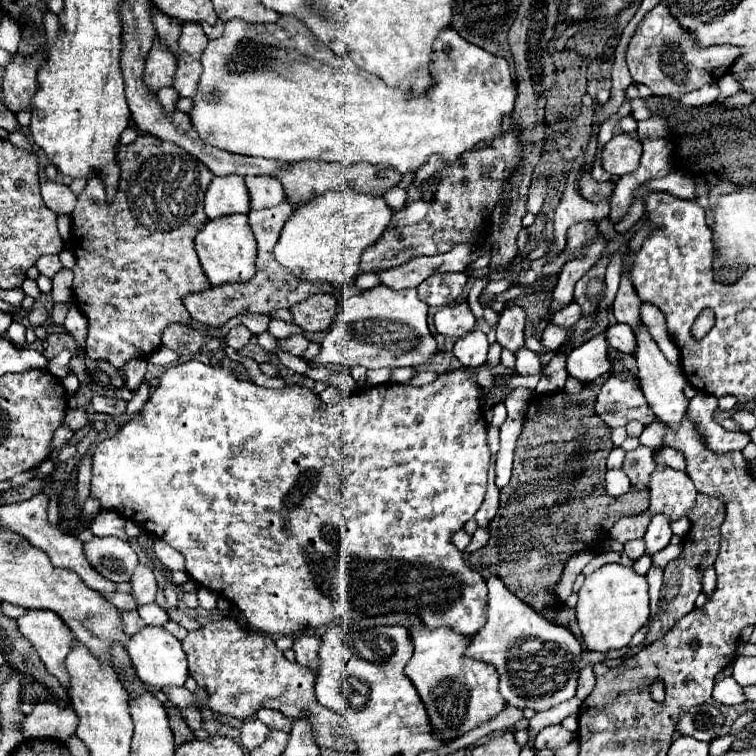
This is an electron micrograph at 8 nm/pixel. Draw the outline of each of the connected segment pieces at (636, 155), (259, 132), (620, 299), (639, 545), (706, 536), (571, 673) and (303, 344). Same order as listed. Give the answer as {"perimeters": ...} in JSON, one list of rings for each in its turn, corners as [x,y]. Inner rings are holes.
{"perimeters":[[[[615,134],[603,150],[603,168],[609,174],[623,176],[639,164],[641,142],[629,134]]],[[[281,16],[277,22],[273,24],[247,24],[243,20],[229,20],[225,24],[225,32],[221,38],[217,40],[209,40],[203,56],[201,56],[201,64],[203,64],[203,74],[201,74],[201,82],[199,82],[199,90],[193,98],[195,106],[191,110],[191,122],[197,128],[199,136],[211,144],[217,146],[221,150],[233,152],[233,154],[245,154],[245,156],[259,156],[259,158],[271,158],[271,160],[281,160],[281,162],[299,162],[299,160],[325,160],[325,162],[341,162],[341,164],[357,164],[357,162],[369,162],[369,164],[385,164],[395,168],[399,174],[415,174],[421,166],[427,164],[427,160],[437,154],[441,156],[447,164],[453,164],[455,160],[461,158],[463,152],[475,148],[477,144],[485,142],[491,144],[503,128],[503,120],[507,116],[511,116],[513,108],[515,108],[515,100],[517,100],[517,88],[513,84],[511,78],[511,70],[505,58],[501,56],[493,56],[487,50],[463,40],[455,30],[445,28],[441,30],[439,38],[435,38],[433,44],[433,54],[431,54],[431,76],[433,82],[431,88],[427,88],[423,94],[417,96],[409,96],[409,86],[411,86],[411,76],[405,78],[399,86],[387,86],[381,78],[367,74],[365,70],[357,68],[353,62],[345,60],[345,58],[337,58],[325,44],[313,40],[311,32],[303,26],[303,22],[295,16]]],[[[625,270],[621,274],[619,292],[617,292],[615,302],[611,306],[615,320],[623,322],[623,324],[631,324],[635,328],[635,322],[639,320],[639,304],[641,304],[641,300],[635,294],[635,288],[633,288],[633,282],[631,282],[631,272]]],[[[631,540],[625,544],[625,554],[631,558],[631,560],[637,560],[645,554],[645,542],[643,540]]],[[[699,494],[699,502],[695,504],[695,510],[691,510],[691,514],[687,514],[687,518],[693,522],[693,528],[683,538],[681,556],[671,560],[665,566],[665,580],[663,580],[661,598],[659,598],[659,612],[647,622],[649,632],[647,632],[645,642],[643,642],[645,646],[659,640],[667,630],[671,630],[671,626],[681,616],[685,616],[687,612],[691,612],[695,608],[695,598],[701,592],[703,570],[715,562],[717,552],[719,552],[719,528],[725,520],[725,504],[719,498]]],[[[489,574],[485,580],[489,588],[487,620],[483,628],[471,636],[465,656],[489,662],[499,672],[499,692],[509,706],[549,710],[575,696],[577,688],[577,660],[581,654],[579,640],[563,626],[547,622],[529,604],[511,594],[505,584]]],[[[295,334],[295,336],[289,336],[289,338],[285,338],[285,340],[279,340],[279,344],[281,344],[283,350],[287,350],[287,352],[291,352],[291,354],[295,354],[295,356],[303,356],[303,352],[307,350],[307,346],[309,346],[311,342],[309,342],[305,336]]]]}

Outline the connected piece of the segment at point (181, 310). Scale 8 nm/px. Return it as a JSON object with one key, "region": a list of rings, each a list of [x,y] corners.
{"region":[[[143,134],[127,146],[117,144],[115,158],[119,162],[121,176],[113,200],[107,200],[103,178],[99,178],[97,172],[91,174],[71,214],[73,236],[69,246],[77,260],[73,266],[75,306],[89,322],[85,352],[91,360],[105,358],[121,370],[127,362],[153,354],[161,346],[161,336],[167,326],[189,326],[191,316],[183,306],[183,298],[211,288],[195,250],[195,234],[209,222],[203,210],[203,198],[213,174],[193,154],[151,134]]]}

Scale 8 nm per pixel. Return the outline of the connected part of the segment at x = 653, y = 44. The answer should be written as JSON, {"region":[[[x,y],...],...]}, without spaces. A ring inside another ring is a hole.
{"region":[[[657,4],[653,10],[645,14],[641,24],[637,26],[635,36],[629,42],[627,50],[627,66],[631,78],[639,84],[651,88],[655,96],[669,96],[679,98],[691,90],[697,90],[703,84],[715,84],[729,68],[743,56],[741,46],[731,44],[713,44],[713,46],[699,46],[695,42],[695,34],[685,30],[675,16],[671,16],[665,4]]]}

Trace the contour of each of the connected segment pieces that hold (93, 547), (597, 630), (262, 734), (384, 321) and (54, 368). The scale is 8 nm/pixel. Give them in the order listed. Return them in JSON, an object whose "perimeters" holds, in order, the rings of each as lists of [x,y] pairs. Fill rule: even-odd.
{"perimeters":[[[[93,538],[85,544],[85,554],[89,564],[103,574],[107,580],[113,582],[127,582],[131,580],[135,566],[137,566],[137,554],[135,550],[119,540],[119,538]]],[[[605,564],[593,574],[585,576],[577,602],[577,624],[583,634],[583,642],[589,650],[607,652],[629,644],[631,636],[649,620],[649,596],[647,580],[633,568],[621,564]]],[[[249,718],[245,720],[245,734],[241,734],[241,742],[247,750],[253,750],[255,746],[261,746],[261,742],[267,738],[269,728],[257,720],[257,718]]],[[[381,284],[345,300],[343,312],[325,334],[315,362],[349,368],[357,364],[365,368],[423,368],[431,362],[429,348],[437,348],[437,342],[427,328],[427,304],[417,298],[417,290],[391,290]]],[[[63,350],[59,355],[48,362],[47,370],[61,380],[68,375],[67,366],[71,358],[72,354],[68,350]]]]}

